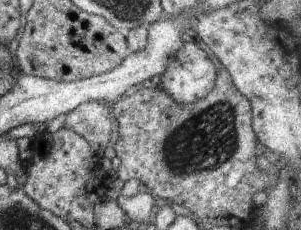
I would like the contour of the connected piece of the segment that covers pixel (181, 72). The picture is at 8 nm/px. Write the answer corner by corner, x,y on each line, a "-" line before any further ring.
190,40
170,59
161,78
162,89
178,103
208,97
216,85
217,70
205,50

